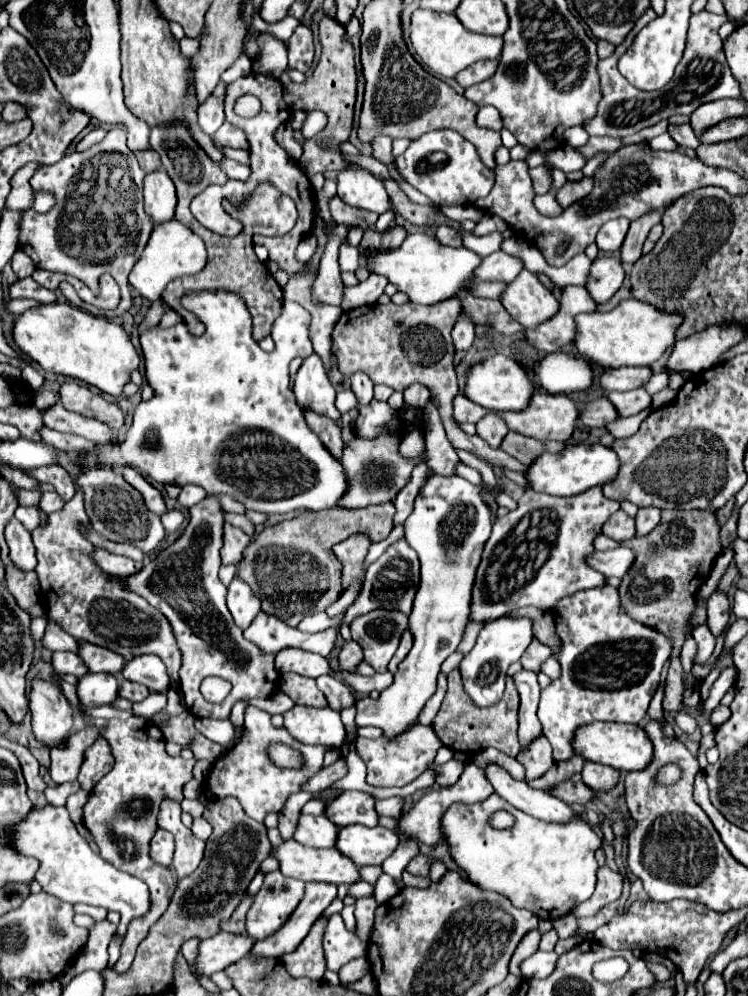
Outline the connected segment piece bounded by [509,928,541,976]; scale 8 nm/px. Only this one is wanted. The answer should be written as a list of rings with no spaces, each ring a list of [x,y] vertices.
[[[533,928],[533,930],[529,930],[523,938],[521,938],[521,942],[519,942],[519,946],[515,948],[515,952],[513,952],[513,956],[511,956],[511,962],[509,962],[509,972],[511,974],[515,974],[515,976],[521,976],[521,972],[519,972],[519,964],[525,960],[525,958],[529,958],[531,954],[535,954],[539,948],[539,940],[541,940],[541,932],[537,930],[537,928]]]

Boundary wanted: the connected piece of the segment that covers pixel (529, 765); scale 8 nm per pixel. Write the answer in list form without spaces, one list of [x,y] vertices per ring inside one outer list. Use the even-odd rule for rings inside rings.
[[[539,736],[517,756],[517,760],[525,766],[527,780],[541,778],[553,766],[551,744],[545,740],[545,736]]]

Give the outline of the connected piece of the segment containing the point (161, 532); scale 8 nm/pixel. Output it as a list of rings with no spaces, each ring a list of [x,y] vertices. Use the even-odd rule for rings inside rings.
[[[97,468],[97,470],[87,470],[79,478],[79,486],[85,492],[85,510],[87,516],[91,518],[91,526],[95,532],[99,532],[103,538],[113,540],[113,542],[129,542],[139,546],[143,552],[155,550],[163,538],[165,538],[165,528],[143,502],[141,494],[123,480],[115,470],[111,468]]]

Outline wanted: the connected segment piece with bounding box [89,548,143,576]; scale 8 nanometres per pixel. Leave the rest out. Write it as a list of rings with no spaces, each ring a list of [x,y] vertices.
[[[93,548],[89,556],[91,556],[91,560],[93,560],[103,572],[113,574],[113,576],[129,576],[129,574],[139,572],[139,568],[143,568],[141,562],[131,560],[131,558],[127,558],[127,556],[111,554],[111,552],[107,552],[105,548]]]

